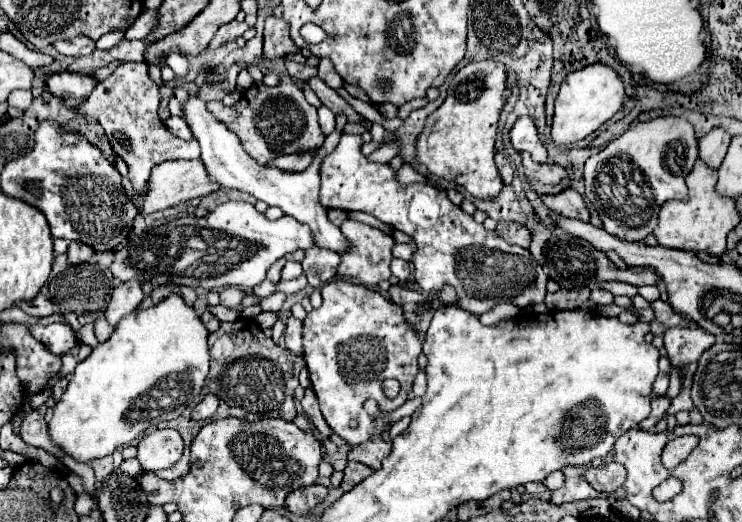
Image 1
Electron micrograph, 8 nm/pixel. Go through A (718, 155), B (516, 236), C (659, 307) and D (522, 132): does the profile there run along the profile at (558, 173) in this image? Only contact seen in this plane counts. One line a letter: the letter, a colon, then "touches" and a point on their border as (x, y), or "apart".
A: apart
B: apart
C: apart
D: touches (533, 158)

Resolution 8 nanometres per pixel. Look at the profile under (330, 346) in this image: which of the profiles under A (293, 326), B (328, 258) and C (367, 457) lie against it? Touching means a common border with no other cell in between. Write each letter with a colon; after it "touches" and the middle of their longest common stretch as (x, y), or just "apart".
A: touches (302, 338)
B: touches (327, 283)
C: touches (365, 441)

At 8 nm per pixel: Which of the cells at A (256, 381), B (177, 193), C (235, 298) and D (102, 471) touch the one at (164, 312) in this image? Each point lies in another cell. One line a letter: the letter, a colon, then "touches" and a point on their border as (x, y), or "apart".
A: touches (209, 364)
B: apart
C: apart
D: touches (100, 457)

